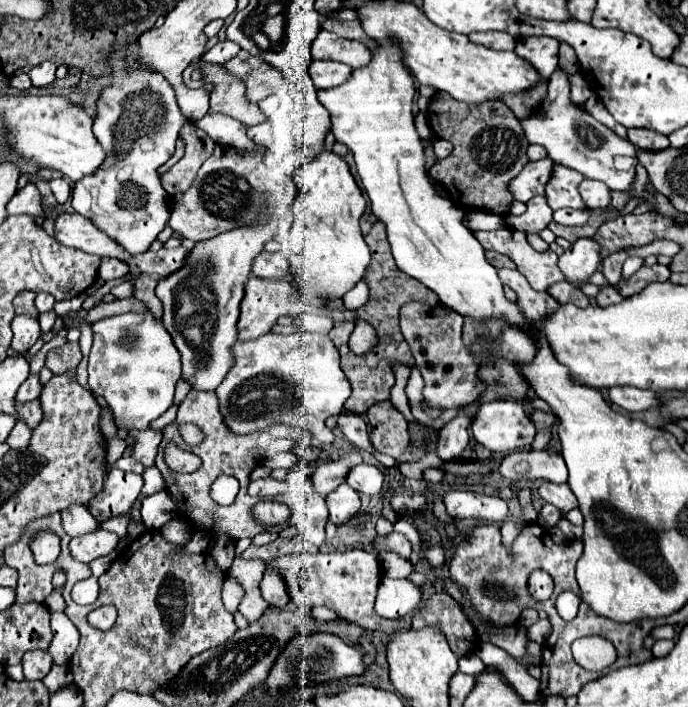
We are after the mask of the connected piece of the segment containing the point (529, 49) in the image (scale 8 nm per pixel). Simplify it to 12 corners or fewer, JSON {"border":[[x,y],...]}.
{"border":[[552,37],[518,39],[514,53],[550,77],[558,67]]}

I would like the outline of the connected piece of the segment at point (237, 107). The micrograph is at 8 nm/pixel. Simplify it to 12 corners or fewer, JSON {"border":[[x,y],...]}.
{"border":[[206,65],[210,113],[230,115],[246,127],[268,117],[246,99],[244,83],[224,67]]}

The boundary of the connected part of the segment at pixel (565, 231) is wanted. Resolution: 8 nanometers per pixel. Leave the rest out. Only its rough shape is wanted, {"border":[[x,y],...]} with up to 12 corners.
{"border":[[548,223],[548,229],[570,243],[592,237],[596,227],[562,227]]}

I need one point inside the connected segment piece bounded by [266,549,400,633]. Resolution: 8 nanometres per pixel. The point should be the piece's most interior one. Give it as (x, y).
(347, 582)

